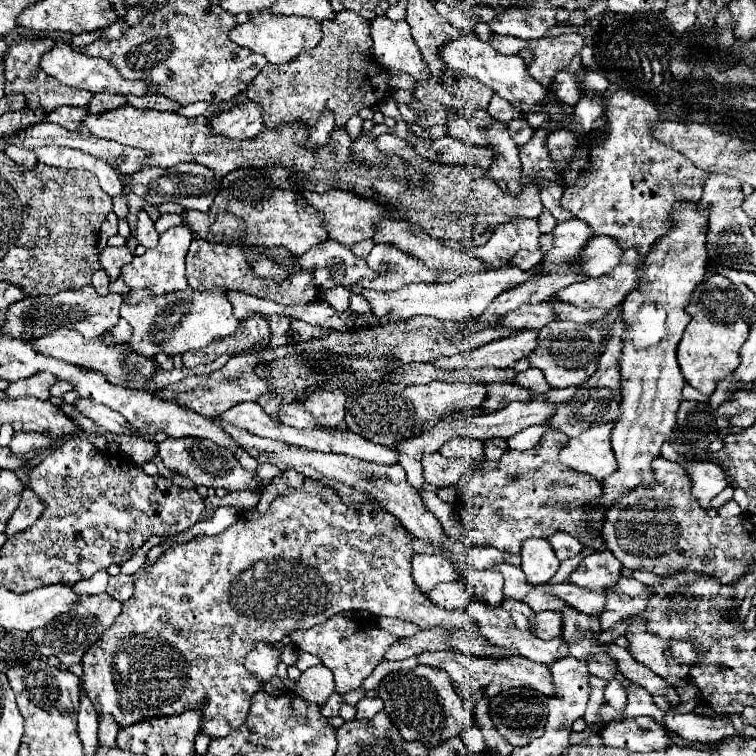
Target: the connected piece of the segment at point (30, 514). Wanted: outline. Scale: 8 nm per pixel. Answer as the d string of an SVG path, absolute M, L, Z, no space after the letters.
M30 486L24 488L24 494L22 494L22 500L16 508L16 512L12 514L12 518L8 520L8 530L6 530L6 536L14 536L18 532L22 532L24 528L32 526L38 518L40 518L40 512L44 510L44 504L40 502L40 498L32 492Z

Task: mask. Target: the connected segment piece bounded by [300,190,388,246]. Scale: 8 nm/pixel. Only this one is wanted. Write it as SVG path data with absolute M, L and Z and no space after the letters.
M306 190L306 192L300 194L300 198L308 206L312 206L318 214L324 216L328 238L338 242L338 244L344 244L344 246L352 246L352 244L356 244L360 240L372 238L372 224L376 224L376 220L388 218L388 212L384 212L384 208L380 208L380 204L372 204L372 200L364 200L360 196L352 196L352 192L330 190L330 192L318 194L318 192Z

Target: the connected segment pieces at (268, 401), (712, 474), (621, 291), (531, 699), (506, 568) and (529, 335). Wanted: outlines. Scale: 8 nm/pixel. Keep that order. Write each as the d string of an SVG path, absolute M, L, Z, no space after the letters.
M266 394L258 400L258 404L262 404L262 408L268 412L270 418L274 418L276 422L280 422L280 406L282 406L282 398L274 396L274 394Z
M696 458L684 470L690 478L692 496L698 500L698 504L704 510L708 510L710 500L726 488L724 470L720 466L716 466L714 462L710 462L710 460L696 460Z
M620 264L608 274L598 278L586 278L582 282L570 284L556 294L556 300L574 304L578 308L602 308L612 310L620 306L624 296L638 284L638 264Z
M514 688L514 690L504 690L490 698L490 708L488 714L494 722L494 728L510 740L514 746L524 746L530 744L534 738L542 736L546 728L546 718L548 718L548 698L536 690L528 688Z
M502 562L502 564L492 566L492 570L498 570L504 576L504 598L522 602L522 592L532 590L532 586L524 580L524 572L520 570L520 566L510 566Z
M516 330L506 338L488 342L476 350L460 352L450 358L436 358L432 364L436 364L442 370L458 370L458 368L512 368L514 362L526 358L536 350L536 330Z

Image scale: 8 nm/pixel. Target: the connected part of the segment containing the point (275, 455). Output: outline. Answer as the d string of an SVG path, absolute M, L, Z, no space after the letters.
M214 418L212 420L218 428L222 428L228 436L232 436L236 440L236 444L240 448L244 448L252 458L256 458L258 462L266 462L266 464L272 464L276 466L278 470L296 470L300 472L304 478L310 478L314 482L318 482L320 486L326 486L326 488L332 488L342 500L344 504L354 504L354 502L376 502L382 510L394 514L402 524L404 528L408 528L408 532L412 536L416 536L418 540L434 546L448 562L452 562L456 574L458 574L458 580L460 582L466 582L464 578L464 572L462 572L462 564L460 562L454 562L450 550L444 546L444 540L446 540L446 534L442 530L442 524L426 510L418 490L414 486L408 484L406 480L406 472L400 464L376 464L376 462L368 462L368 460L358 460L358 458L352 458L352 456L344 456L344 454L320 454L316 450L308 450L306 448L298 446L290 446L286 442L280 442L280 440L273 440L270 438L260 438L260 436L254 436L250 434L248 430L242 430L242 428L236 428L232 426L230 422L222 420L222 418Z

